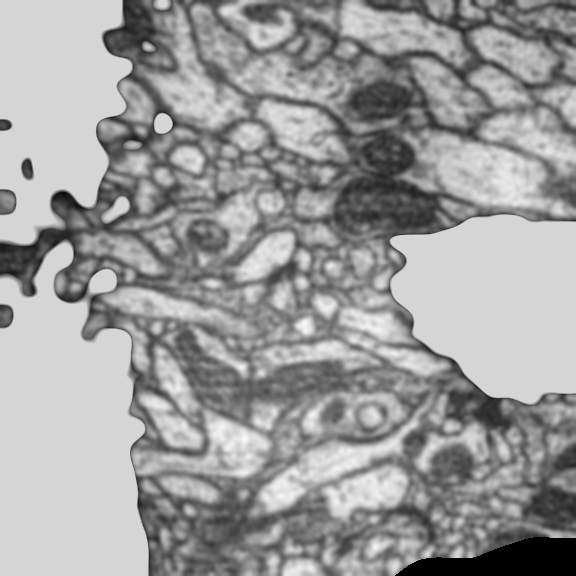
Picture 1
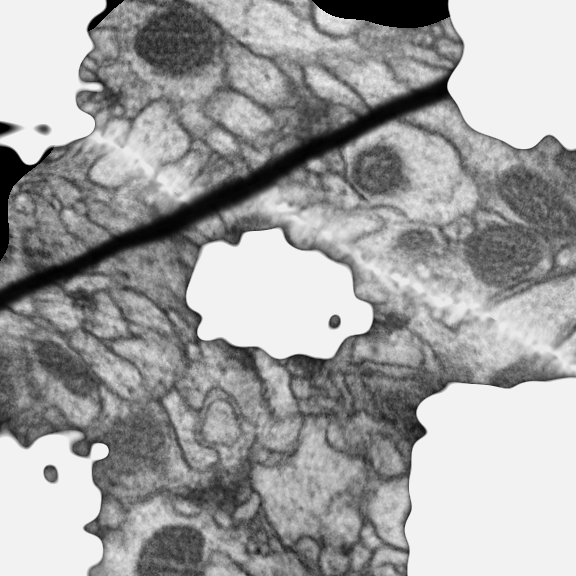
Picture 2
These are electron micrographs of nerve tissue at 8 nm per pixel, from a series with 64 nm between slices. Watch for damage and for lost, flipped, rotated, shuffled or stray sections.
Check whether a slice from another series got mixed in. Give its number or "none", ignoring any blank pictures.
none

